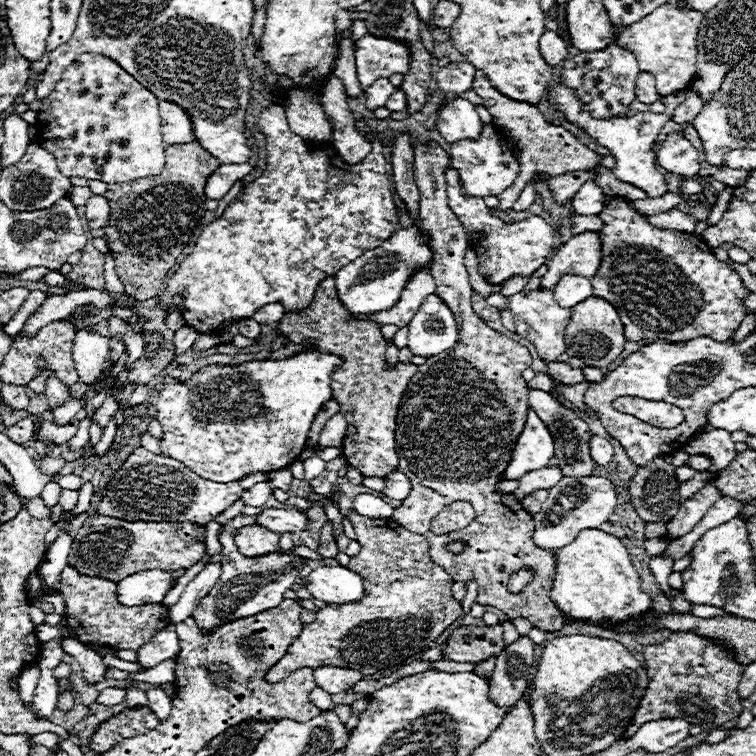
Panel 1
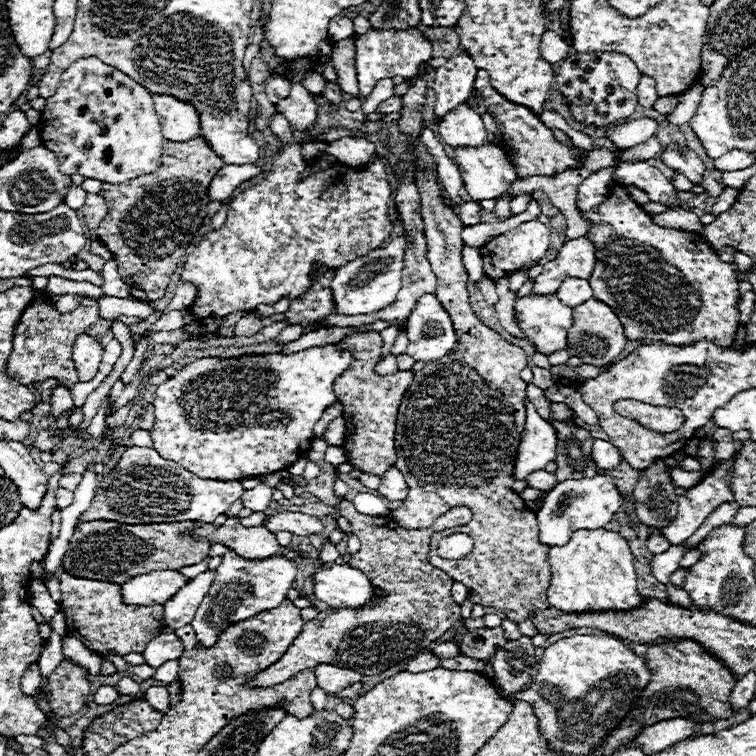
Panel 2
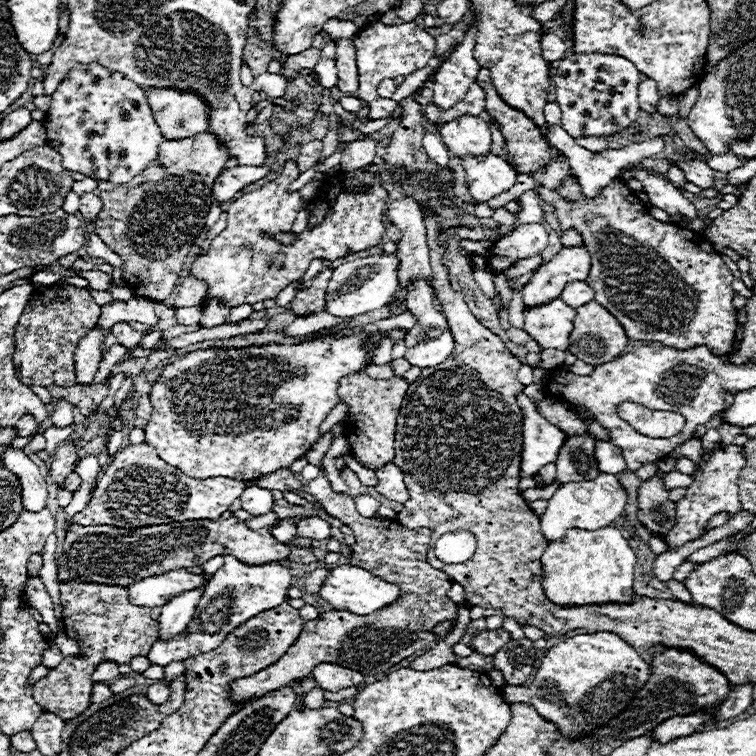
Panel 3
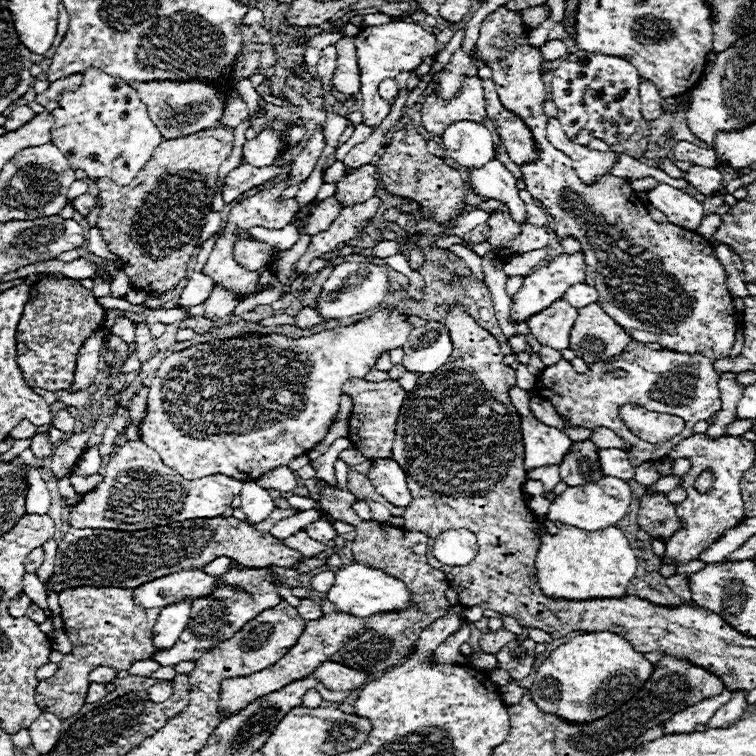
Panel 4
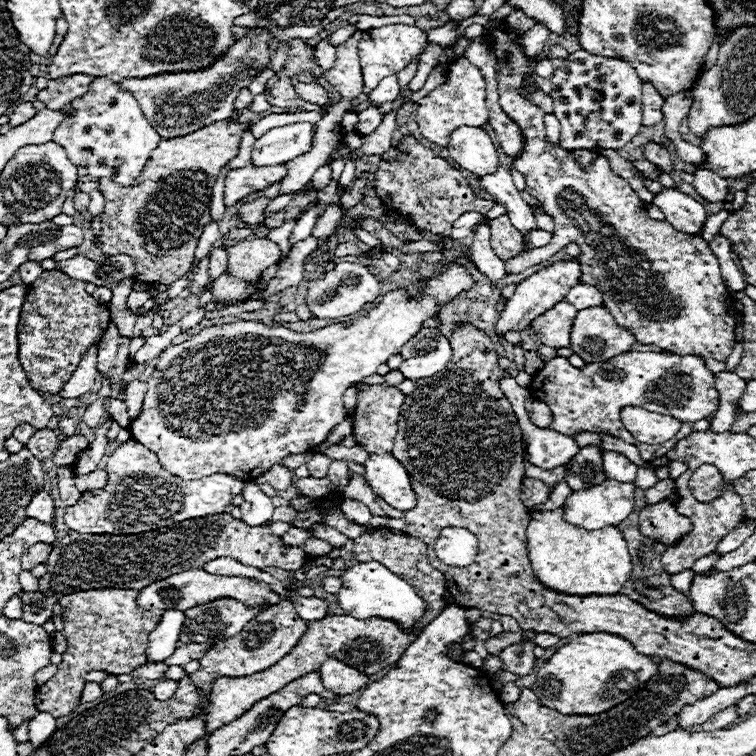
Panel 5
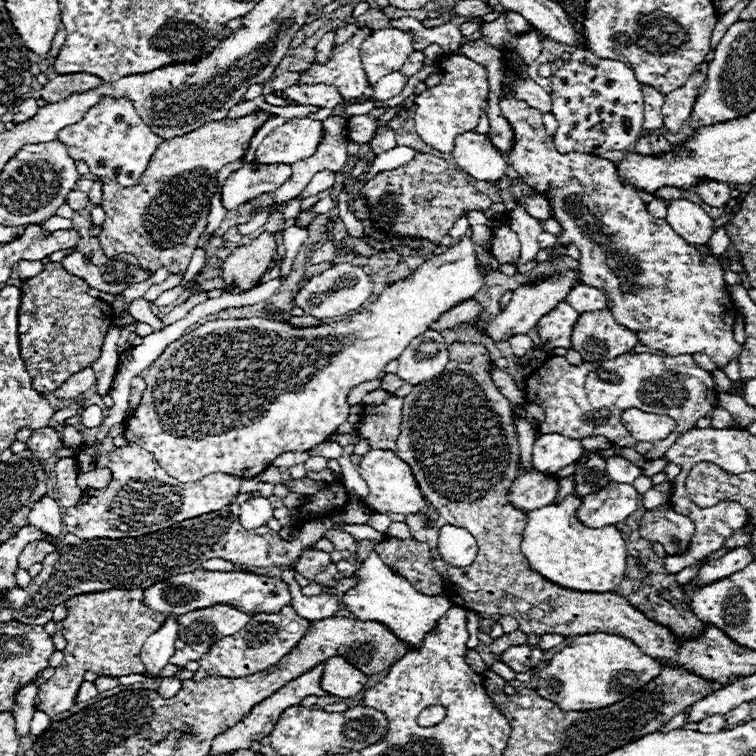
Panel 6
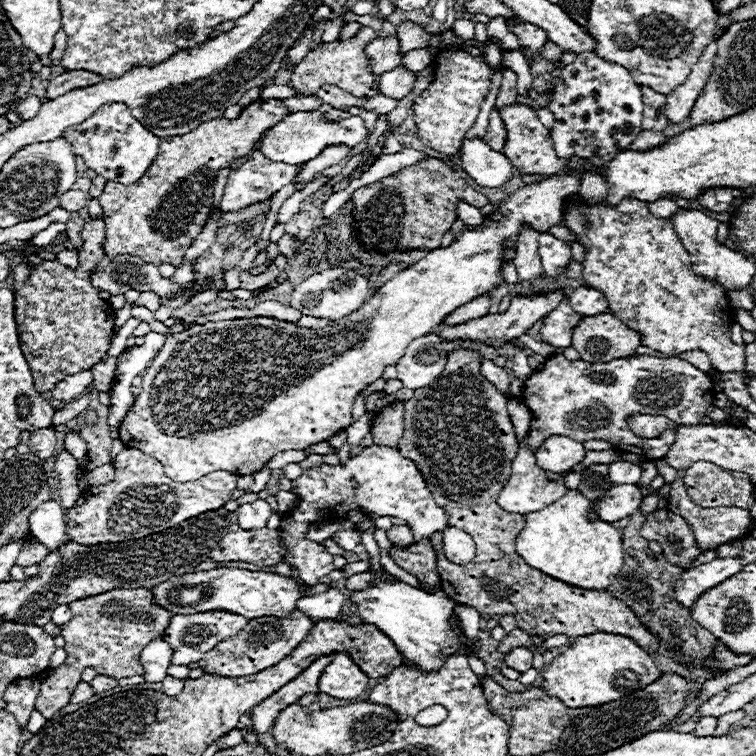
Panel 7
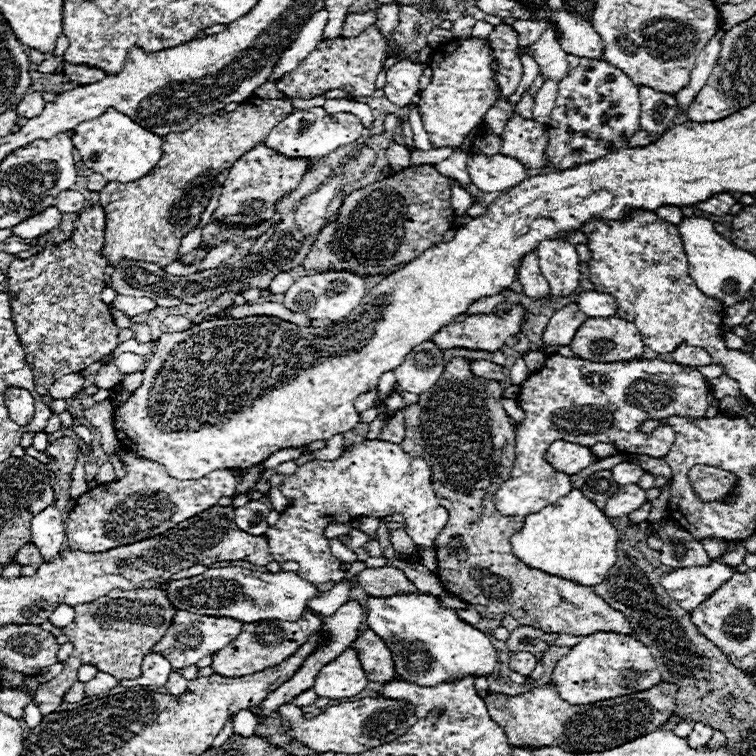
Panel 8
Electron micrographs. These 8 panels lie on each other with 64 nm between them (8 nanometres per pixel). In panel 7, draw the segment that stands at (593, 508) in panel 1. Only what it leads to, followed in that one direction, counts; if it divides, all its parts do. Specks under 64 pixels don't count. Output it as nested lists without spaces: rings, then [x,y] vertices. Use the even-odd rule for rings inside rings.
[[[612,486],[606,496],[592,502],[594,512],[604,522],[618,522],[620,518],[632,516],[642,502],[642,494],[638,486]]]

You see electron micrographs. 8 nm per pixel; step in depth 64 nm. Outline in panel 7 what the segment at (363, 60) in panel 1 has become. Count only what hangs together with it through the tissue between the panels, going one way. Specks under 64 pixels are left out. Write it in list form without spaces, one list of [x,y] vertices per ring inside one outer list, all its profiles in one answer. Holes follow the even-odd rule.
[[[378,36],[366,46],[366,56],[374,60],[374,74],[384,74],[392,68],[396,68],[402,62],[402,56],[398,56],[400,40],[398,36]],[[296,112],[286,116],[282,122],[272,127],[264,136],[261,142],[260,152],[270,158],[272,162],[286,162],[286,164],[300,164],[308,162],[310,158],[316,158],[326,146],[334,144],[346,144],[356,146],[368,138],[366,124],[360,116],[348,118],[348,124],[340,124],[340,120],[334,124],[334,128],[328,128],[328,120],[320,112]]]

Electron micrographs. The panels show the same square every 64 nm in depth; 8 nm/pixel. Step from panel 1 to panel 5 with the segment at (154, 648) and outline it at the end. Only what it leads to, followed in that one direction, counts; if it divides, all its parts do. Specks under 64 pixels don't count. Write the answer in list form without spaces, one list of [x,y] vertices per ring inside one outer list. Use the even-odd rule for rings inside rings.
[[[218,598],[218,600],[212,600],[208,604],[198,604],[194,608],[188,608],[186,610],[188,618],[184,622],[182,636],[176,644],[174,654],[168,656],[164,660],[164,664],[166,666],[184,666],[190,660],[200,660],[216,642],[220,642],[224,638],[232,638],[234,634],[238,634],[244,628],[244,624],[250,622],[252,618],[256,618],[264,608],[268,608],[268,606],[262,604],[262,606],[256,606],[256,608],[248,608],[234,598]]]

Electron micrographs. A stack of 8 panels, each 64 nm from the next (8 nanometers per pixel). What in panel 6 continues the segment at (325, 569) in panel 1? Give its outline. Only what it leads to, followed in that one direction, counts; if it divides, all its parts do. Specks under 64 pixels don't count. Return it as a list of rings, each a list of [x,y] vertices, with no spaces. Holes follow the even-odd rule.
[[[370,554],[360,568],[352,574],[352,578],[358,578],[356,586],[346,590],[342,596],[342,604],[346,610],[350,610],[358,620],[376,620],[388,626],[398,638],[412,646],[418,646],[424,640],[426,630],[432,630],[436,626],[440,614],[452,606],[452,602],[446,596],[424,596],[416,592],[416,588],[404,580],[402,576],[396,576],[380,558],[378,554]]]

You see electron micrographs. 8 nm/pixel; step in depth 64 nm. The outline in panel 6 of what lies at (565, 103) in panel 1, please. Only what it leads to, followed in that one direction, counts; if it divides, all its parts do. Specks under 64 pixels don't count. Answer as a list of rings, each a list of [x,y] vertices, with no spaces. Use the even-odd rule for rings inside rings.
[[[686,198],[664,200],[664,202],[668,204],[666,222],[676,230],[676,234],[686,238],[686,242],[706,246],[710,236],[716,232],[716,228],[720,228],[724,224],[722,218],[712,220],[698,204],[690,202]]]

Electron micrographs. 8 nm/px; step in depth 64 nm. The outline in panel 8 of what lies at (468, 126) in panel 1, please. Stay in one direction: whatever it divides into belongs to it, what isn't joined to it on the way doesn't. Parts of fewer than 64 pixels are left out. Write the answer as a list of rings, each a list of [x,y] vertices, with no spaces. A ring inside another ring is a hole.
[[[470,150],[466,164],[472,184],[476,184],[482,192],[502,192],[528,178],[526,168],[504,154],[486,156]]]

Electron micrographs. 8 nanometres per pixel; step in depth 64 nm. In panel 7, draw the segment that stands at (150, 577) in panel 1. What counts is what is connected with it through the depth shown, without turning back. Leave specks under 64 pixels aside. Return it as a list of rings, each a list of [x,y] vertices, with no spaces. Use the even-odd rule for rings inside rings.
[[[214,568],[208,572],[180,574],[152,588],[158,606],[164,606],[172,614],[194,614],[204,610],[228,610],[232,614],[244,614],[248,620],[260,616],[286,618],[296,610],[296,602],[306,596],[306,586],[298,586],[296,578],[270,574],[270,572],[250,572],[240,568]]]

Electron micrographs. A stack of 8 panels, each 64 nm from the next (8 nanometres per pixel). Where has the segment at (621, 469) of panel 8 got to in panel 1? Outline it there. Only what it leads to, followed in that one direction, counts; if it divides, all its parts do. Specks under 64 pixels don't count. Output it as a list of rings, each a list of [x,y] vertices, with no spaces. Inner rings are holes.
[[[592,436],[592,440],[590,440],[590,454],[592,454],[592,458],[594,458],[596,464],[604,466],[604,464],[608,464],[612,460],[614,448],[612,448],[612,444],[606,438]]]

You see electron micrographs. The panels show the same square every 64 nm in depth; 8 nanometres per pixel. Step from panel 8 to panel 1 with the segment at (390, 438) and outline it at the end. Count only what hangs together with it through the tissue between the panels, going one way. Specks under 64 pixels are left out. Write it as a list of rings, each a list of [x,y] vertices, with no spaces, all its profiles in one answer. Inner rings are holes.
[[[326,278],[314,296],[312,306],[304,314],[284,314],[278,322],[278,336],[286,336],[286,344],[302,344],[312,340],[314,346],[306,350],[328,352],[342,358],[342,366],[336,366],[330,380],[332,398],[340,404],[340,414],[350,424],[346,428],[342,452],[350,466],[362,476],[380,476],[398,470],[396,454],[396,412],[400,398],[418,366],[412,362],[398,362],[394,368],[386,366],[386,338],[380,332],[380,324],[370,320],[354,320],[338,298],[334,278]]]

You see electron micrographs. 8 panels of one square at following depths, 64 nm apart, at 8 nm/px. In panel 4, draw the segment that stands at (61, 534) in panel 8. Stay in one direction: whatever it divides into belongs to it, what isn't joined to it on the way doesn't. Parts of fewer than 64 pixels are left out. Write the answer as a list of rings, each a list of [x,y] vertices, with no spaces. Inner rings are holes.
[[[24,466],[26,470],[26,482],[28,482],[28,492],[26,492],[26,512],[28,514],[44,514],[48,512],[50,506],[50,494],[46,490],[44,480],[40,478],[36,468]]]

